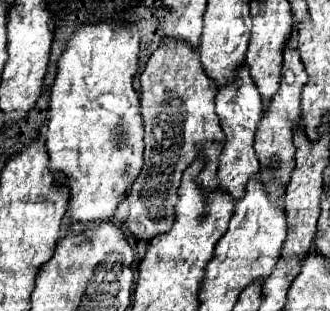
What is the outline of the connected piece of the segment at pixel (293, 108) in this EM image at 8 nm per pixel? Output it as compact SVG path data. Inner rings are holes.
M297 49L291 51L291 57L287 61L291 61L291 63L283 63L279 91L267 103L267 109L263 111L263 117L261 117L257 133L255 133L255 153L261 161L263 181L267 181L267 189L269 189L269 195L273 199L277 199L283 193L283 187L287 185L291 171L293 171L293 157L295 157L293 129L295 129L297 117L301 117L301 91L303 91L303 85L307 83L307 73L303 69L303 63L301 63ZM271 157L275 157L279 161L279 171L275 173L273 179L267 175L267 161L271 161Z

